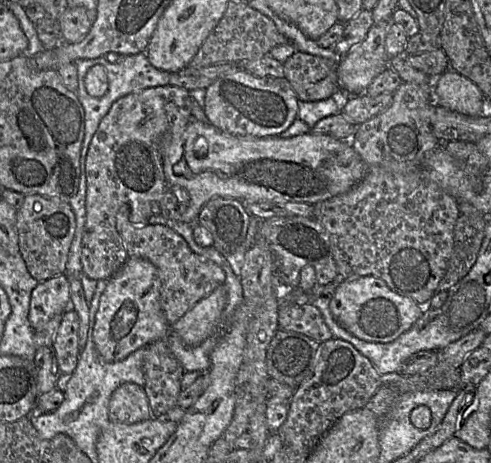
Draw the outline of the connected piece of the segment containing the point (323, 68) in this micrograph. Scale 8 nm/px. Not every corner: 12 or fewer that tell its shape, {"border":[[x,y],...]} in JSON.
{"border":[[297,51],[283,67],[301,101],[340,90],[337,62]]}

